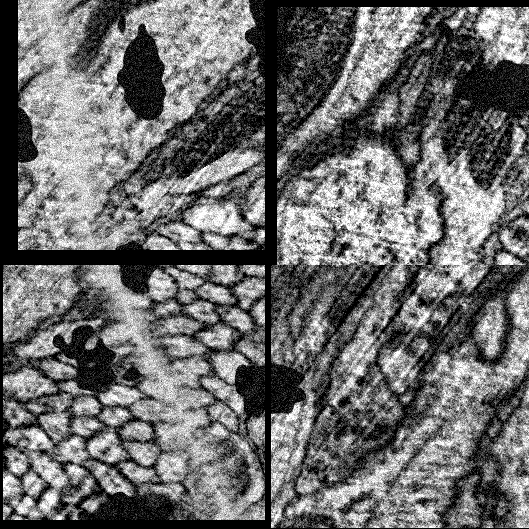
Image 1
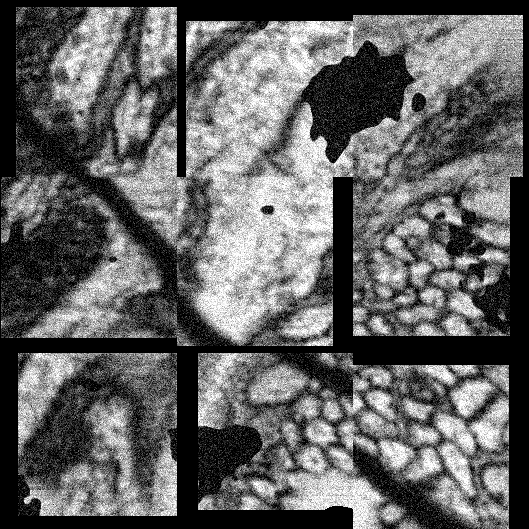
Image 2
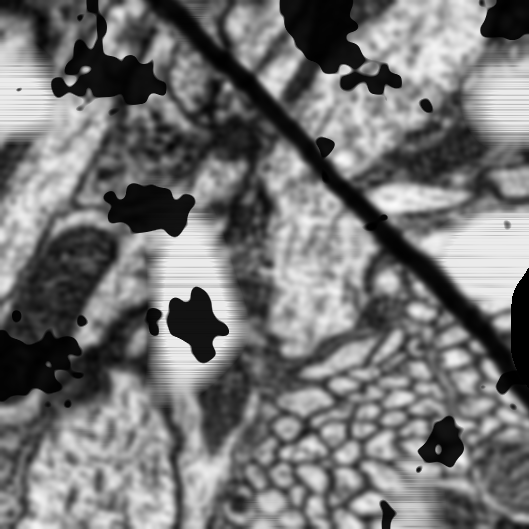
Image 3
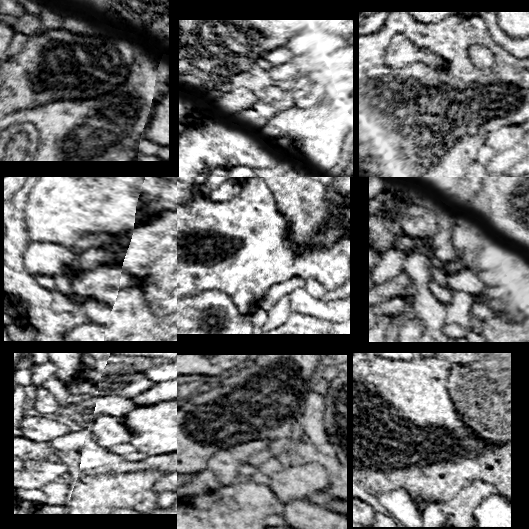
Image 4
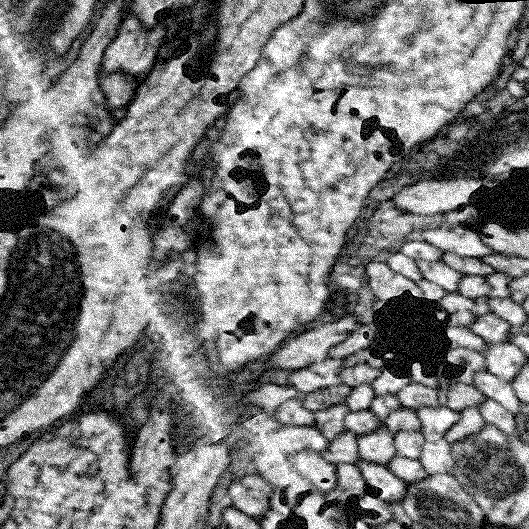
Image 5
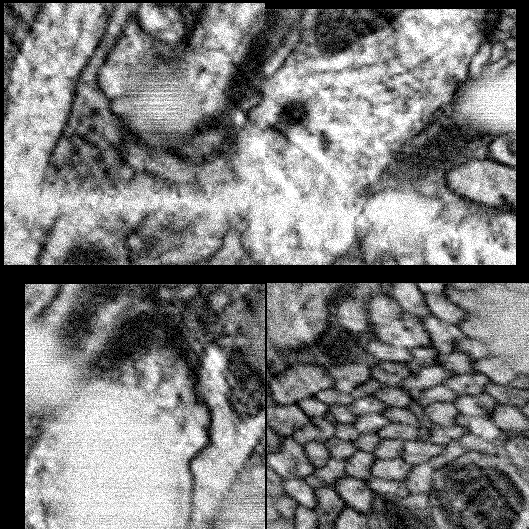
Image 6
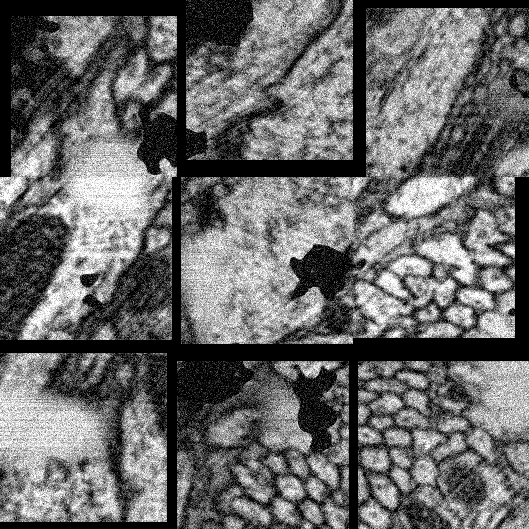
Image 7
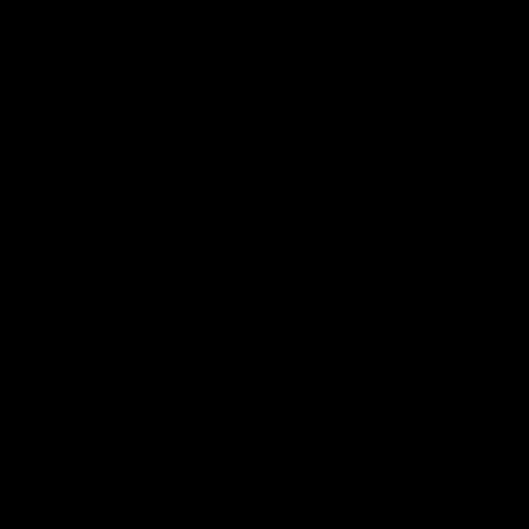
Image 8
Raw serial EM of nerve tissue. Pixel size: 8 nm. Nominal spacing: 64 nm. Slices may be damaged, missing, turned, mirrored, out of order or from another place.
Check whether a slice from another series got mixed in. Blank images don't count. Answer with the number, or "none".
4

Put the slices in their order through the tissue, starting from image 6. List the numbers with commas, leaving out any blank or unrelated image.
6, 3, 1, 5, 7, 2

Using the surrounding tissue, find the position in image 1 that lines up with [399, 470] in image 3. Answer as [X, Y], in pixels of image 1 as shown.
[119, 472]

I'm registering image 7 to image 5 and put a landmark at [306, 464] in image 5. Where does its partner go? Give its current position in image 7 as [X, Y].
[314, 464]

